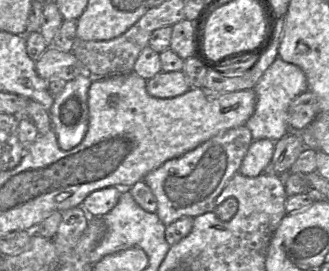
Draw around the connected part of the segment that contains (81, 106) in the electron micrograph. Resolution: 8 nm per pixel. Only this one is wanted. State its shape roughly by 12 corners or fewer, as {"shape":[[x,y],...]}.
{"shape":[[87,73],[67,81],[50,109],[59,147],[83,140]]}

